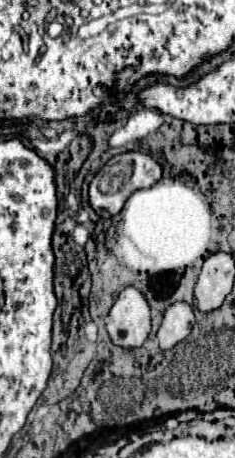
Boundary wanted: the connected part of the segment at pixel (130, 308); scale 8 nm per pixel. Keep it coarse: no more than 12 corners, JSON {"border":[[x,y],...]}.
{"border":[[129,286],[107,316],[115,346],[137,348],[151,332],[149,304]]}

